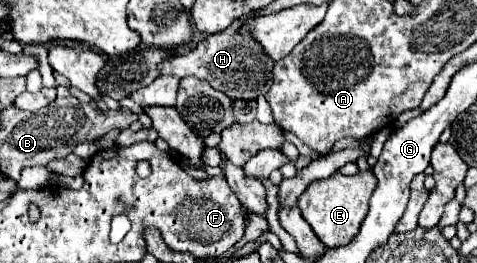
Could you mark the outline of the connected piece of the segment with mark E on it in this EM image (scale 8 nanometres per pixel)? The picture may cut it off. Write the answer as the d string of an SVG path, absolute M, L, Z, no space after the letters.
M364 171L352 177L334 173L328 179L310 183L306 191L298 197L298 207L302 211L302 217L310 223L312 231L318 235L318 239L326 247L340 247L340 245L350 243L354 235L358 233L368 213L368 199L370 199L370 193L374 191L374 185L376 181L374 181L372 171Z

